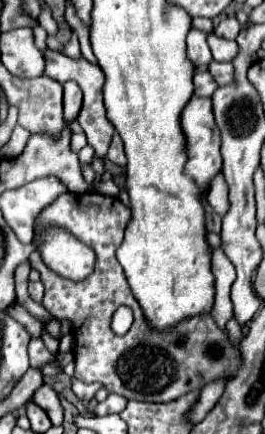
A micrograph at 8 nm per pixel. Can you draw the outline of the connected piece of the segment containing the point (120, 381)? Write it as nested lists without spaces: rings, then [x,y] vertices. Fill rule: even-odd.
[[[64,192],[36,216],[36,228],[44,230],[48,226],[62,226],[96,252],[94,272],[80,282],[62,278],[50,270],[38,250],[30,254],[30,264],[40,272],[40,280],[46,290],[42,306],[54,318],[68,318],[72,322],[76,336],[74,378],[84,384],[102,382],[110,392],[128,400],[144,402],[170,402],[192,390],[200,390],[218,378],[234,378],[240,368],[240,344],[234,344],[228,330],[216,326],[210,314],[188,318],[176,330],[166,334],[154,332],[146,326],[142,310],[128,288],[122,266],[116,260],[116,248],[122,244],[128,218],[128,206],[118,198],[102,196],[98,192]],[[122,304],[132,308],[134,322],[124,336],[116,336],[110,330],[110,318]]]

